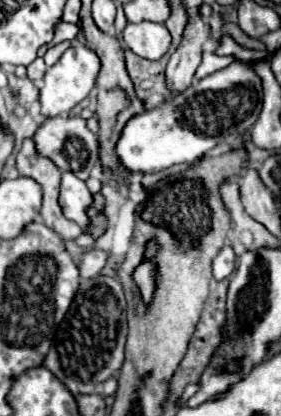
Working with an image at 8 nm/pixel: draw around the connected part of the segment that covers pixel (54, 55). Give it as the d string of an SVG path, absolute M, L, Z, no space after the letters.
M65 41L65 43L59 43L57 47L53 47L53 49L49 49L47 53L45 53L45 57L43 57L43 61L45 61L45 65L47 67L51 67L51 65L55 65L59 59L61 59L61 55L67 51L71 47L71 43L69 41Z

